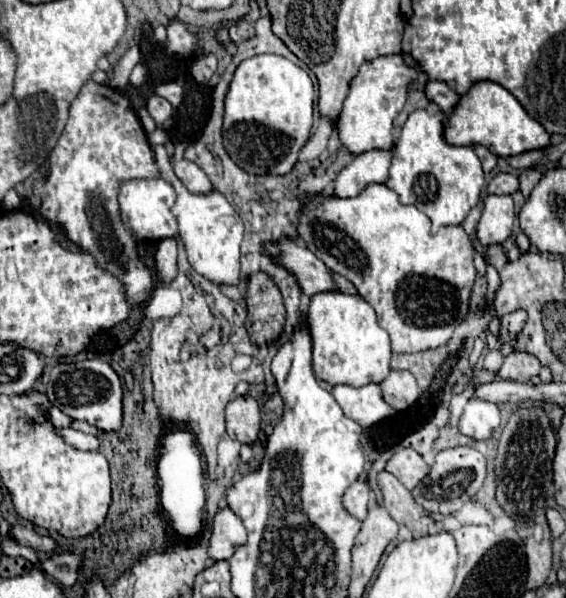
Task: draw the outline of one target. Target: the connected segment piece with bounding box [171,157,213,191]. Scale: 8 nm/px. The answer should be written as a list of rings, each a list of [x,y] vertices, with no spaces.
[[[171,157],[171,167],[173,167],[175,175],[189,187],[189,191],[209,191],[209,187],[213,187],[211,181],[207,179],[207,175],[203,173],[203,169],[189,159]]]

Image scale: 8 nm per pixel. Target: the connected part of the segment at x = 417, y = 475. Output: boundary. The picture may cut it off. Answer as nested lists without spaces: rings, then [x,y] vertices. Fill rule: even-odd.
[[[415,449],[397,451],[387,461],[385,469],[393,473],[407,489],[413,489],[429,473],[429,465],[423,461],[423,457]]]

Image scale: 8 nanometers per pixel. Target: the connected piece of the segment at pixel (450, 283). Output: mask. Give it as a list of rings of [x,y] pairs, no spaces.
[[[369,183],[357,197],[347,197],[347,199],[341,199],[341,197],[323,197],[313,209],[307,209],[307,205],[299,211],[299,219],[297,219],[297,235],[299,239],[305,241],[305,245],[335,273],[347,277],[355,287],[357,291],[371,303],[371,307],[375,309],[377,313],[377,323],[387,329],[389,337],[391,337],[391,351],[393,353],[417,353],[417,351],[425,351],[425,349],[431,349],[431,347],[439,347],[443,343],[449,341],[451,337],[451,331],[455,327],[455,311],[457,311],[457,321],[465,317],[467,309],[469,309],[469,297],[471,297],[471,287],[475,283],[475,265],[473,265],[473,245],[469,243],[469,237],[465,235],[463,227],[457,225],[457,227],[443,227],[437,235],[431,235],[429,233],[429,217],[419,211],[417,207],[413,205],[401,205],[399,203],[399,195],[395,191],[391,191],[387,185],[383,183]]]

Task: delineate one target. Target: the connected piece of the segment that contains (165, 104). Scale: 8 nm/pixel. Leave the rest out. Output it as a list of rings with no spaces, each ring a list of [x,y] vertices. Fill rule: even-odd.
[[[151,95],[151,97],[147,99],[147,111],[149,111],[149,115],[155,119],[157,125],[163,123],[163,121],[167,121],[167,119],[173,115],[171,103],[169,103],[167,99],[159,97],[159,95]]]

